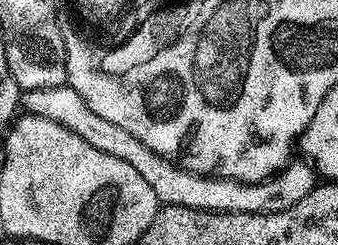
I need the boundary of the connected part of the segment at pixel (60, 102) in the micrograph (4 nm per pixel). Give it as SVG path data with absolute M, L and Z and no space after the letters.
M67 83L49 88L29 88L21 95L19 107L29 116L50 118L50 122L66 126L66 130L78 134L82 142L90 142L94 150L102 150L102 154L110 154L113 158L127 162L148 183L150 190L154 190L161 205L177 204L203 212L278 214L278 210L290 210L294 202L306 198L306 194L310 194L310 190L318 183L316 168L304 158L293 159L288 167L258 184L242 184L239 180L207 178L185 172L142 142L138 142L138 138L134 138L134 134L130 134L128 130L122 130L122 126L102 118L102 114L94 114L94 110L86 106L86 98L82 98L82 94L78 94L78 90L74 90Z

